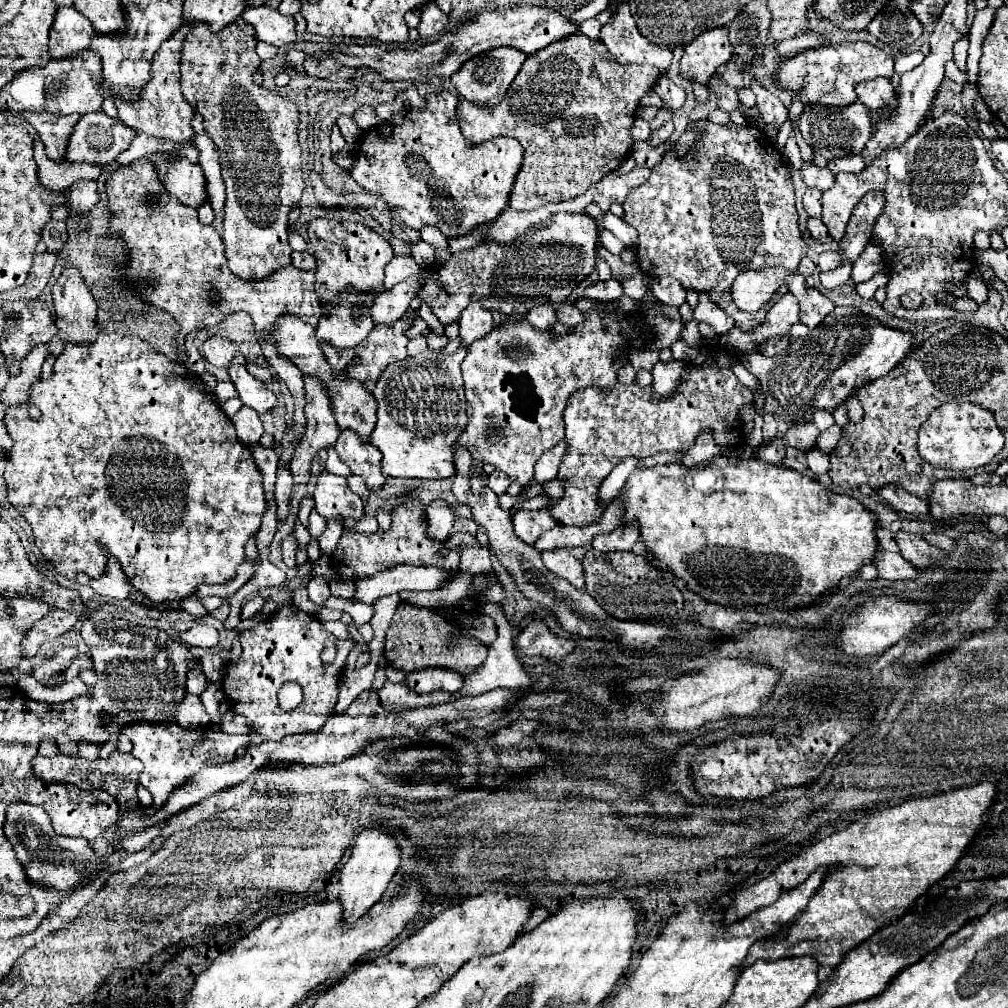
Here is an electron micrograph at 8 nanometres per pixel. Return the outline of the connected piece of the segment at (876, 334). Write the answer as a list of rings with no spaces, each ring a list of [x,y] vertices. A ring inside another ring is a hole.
[[[837,306],[821,326],[809,330],[805,338],[797,338],[781,354],[773,358],[763,358],[759,352],[749,352],[741,356],[741,364],[759,380],[765,398],[765,410],[774,415],[778,425],[778,437],[783,437],[789,424],[807,424],[813,420],[817,410],[833,412],[837,406],[845,404],[863,384],[889,374],[911,348],[913,336],[909,332],[899,332],[881,326],[877,320],[863,316],[853,306]]]

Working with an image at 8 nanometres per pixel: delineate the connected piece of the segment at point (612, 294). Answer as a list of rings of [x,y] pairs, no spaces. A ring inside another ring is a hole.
[[[619,280],[597,282],[585,290],[585,296],[597,302],[617,302],[623,296],[623,286]]]

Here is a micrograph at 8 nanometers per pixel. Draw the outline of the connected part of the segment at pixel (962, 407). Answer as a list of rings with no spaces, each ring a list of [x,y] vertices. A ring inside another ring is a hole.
[[[941,404],[921,426],[917,448],[921,458],[935,468],[945,470],[969,470],[983,468],[1003,448],[1003,434],[997,428],[993,414],[979,404]]]

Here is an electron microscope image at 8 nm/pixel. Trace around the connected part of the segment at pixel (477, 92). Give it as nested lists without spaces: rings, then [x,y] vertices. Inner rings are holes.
[[[513,48],[489,50],[485,54],[479,54],[477,58],[471,58],[469,62],[465,62],[465,66],[461,66],[461,70],[457,74],[453,74],[451,84],[469,102],[485,104],[485,106],[495,106],[497,102],[501,102],[501,98],[505,96],[509,84],[519,74],[523,62],[525,62],[525,54],[519,52],[519,50],[513,50]]]

